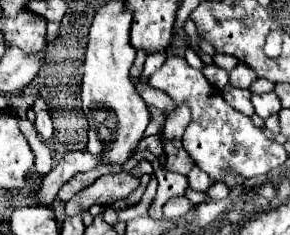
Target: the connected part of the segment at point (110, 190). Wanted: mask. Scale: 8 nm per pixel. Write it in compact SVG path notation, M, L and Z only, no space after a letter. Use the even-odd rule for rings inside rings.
M119 172L119 174L105 174L101 178L97 178L91 186L87 186L85 190L81 190L79 194L75 194L67 204L65 204L65 212L69 216L81 214L83 210L89 210L89 206L97 204L113 204L119 198L125 198L127 194L131 194L133 190L139 188L141 176L139 174L131 174L131 172Z

